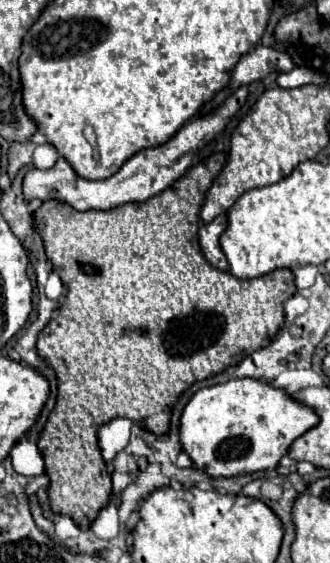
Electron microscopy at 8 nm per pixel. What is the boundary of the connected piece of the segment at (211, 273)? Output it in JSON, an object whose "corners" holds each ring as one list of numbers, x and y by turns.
{"corners":[[218,152,216,156,206,158,204,162,194,164,180,180,174,182,174,186,170,186,168,190,164,190,162,194,142,202,142,204,124,204,112,210,88,210,88,212,78,212,72,210,72,206,68,206,66,202,60,200,46,200,42,202,44,206,36,212,36,220,40,218,38,224,40,226,40,236,44,240,44,248,48,254,48,260,54,264,54,270,58,270,62,282,68,284,68,294,66,294,66,304,60,308,60,316,56,320,52,320,38,336,38,354,42,358,46,358,50,362,50,366,56,370,58,376,58,402,54,412,50,414,50,420,46,424,44,434,38,440,38,448,46,460,46,474,50,478,50,488,48,488,48,496,50,496,50,504,52,510,64,516,70,516,80,528,88,528,98,512,108,506,110,502,110,494,112,494,112,478,106,472,106,462,102,456,98,456,98,430,102,424,114,420,114,418,128,418,140,426,144,426,148,432,156,434,156,436,164,436,170,430,170,416,172,416,172,408,178,402,180,394,184,390,188,390,194,382,198,380,206,380,218,372,224,372,226,368,240,364,248,354,268,346,268,342,272,342,272,338,276,336,276,332,282,328,284,324,284,302,296,294,296,284,294,284,294,274,288,268,280,268,274,270,266,276,260,278,252,278,252,280,240,280,236,276,232,276,230,272,222,272,216,270,202,254,200,250,200,242,198,242,198,226,200,226,200,210,206,198,206,192,210,190,212,182,216,180,216,176,220,174,220,170,226,166,226,154]]}

